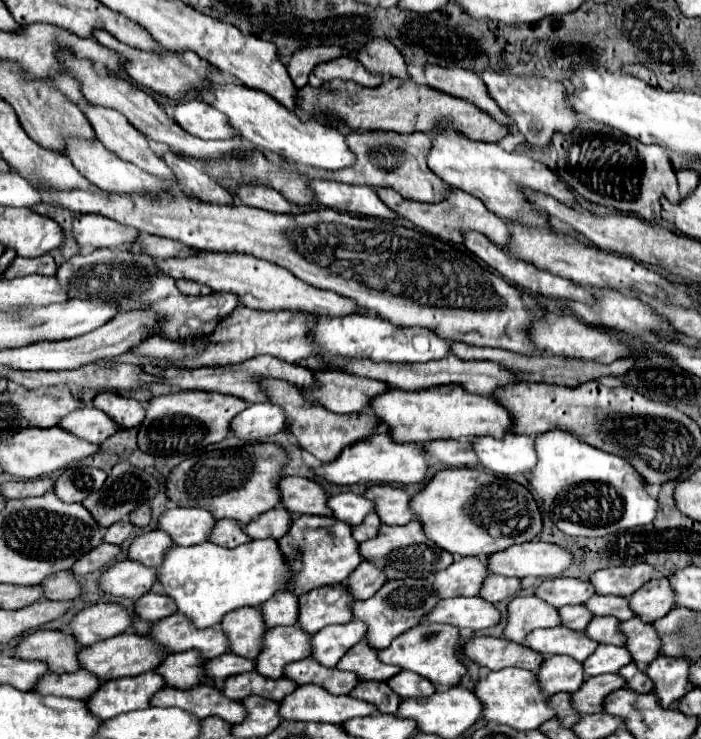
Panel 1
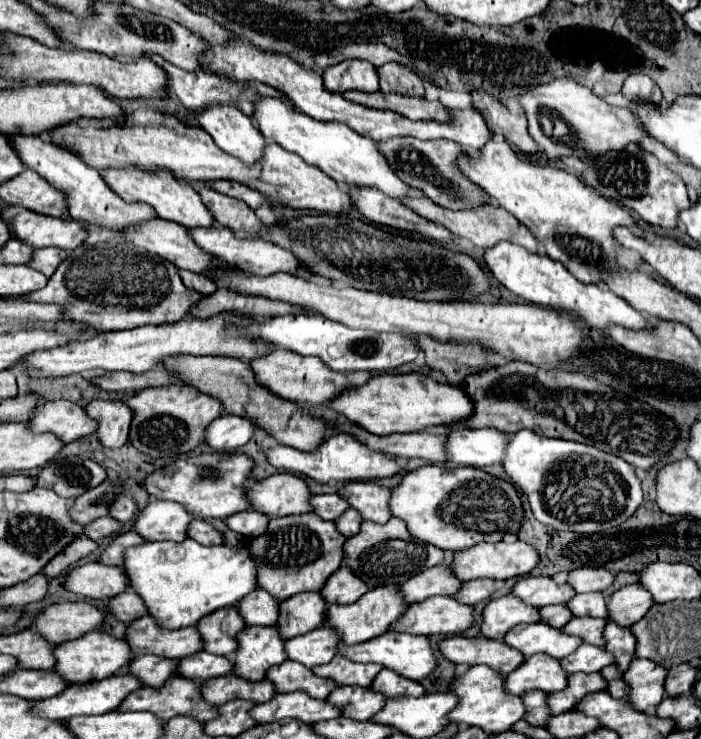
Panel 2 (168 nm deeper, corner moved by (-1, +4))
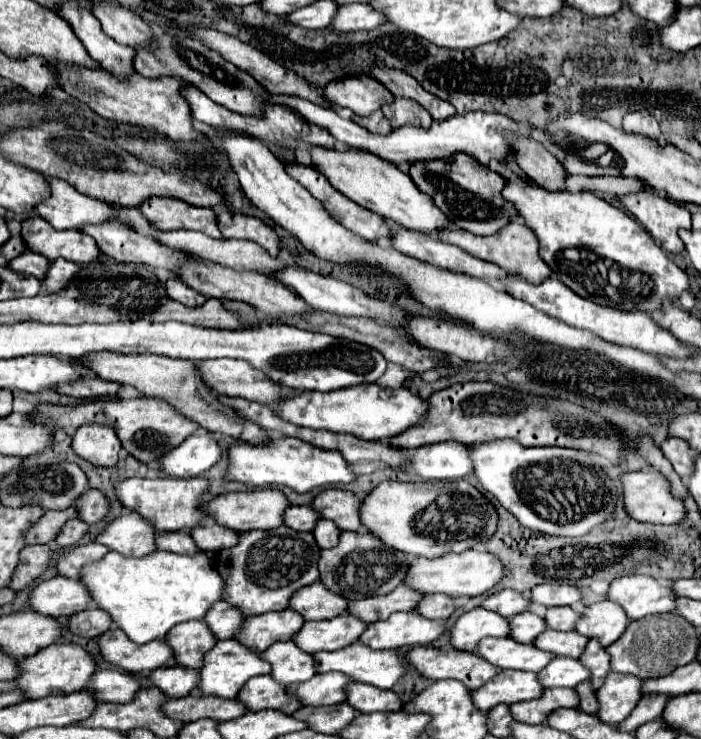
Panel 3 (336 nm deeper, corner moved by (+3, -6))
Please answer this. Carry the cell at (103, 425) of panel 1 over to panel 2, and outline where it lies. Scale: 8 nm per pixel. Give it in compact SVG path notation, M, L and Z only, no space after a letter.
M41 400L27 420L27 428L33 434L53 434L59 440L73 442L81 436L93 434L97 424L87 416L85 408L69 400Z

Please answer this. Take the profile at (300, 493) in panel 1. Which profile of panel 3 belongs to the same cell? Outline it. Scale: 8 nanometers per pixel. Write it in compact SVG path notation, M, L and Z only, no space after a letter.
M247 490L247 492L229 492L223 496L213 498L211 502L203 504L203 510L215 518L217 524L227 526L237 532L247 530L273 530L279 528L285 520L285 510L289 508L289 500L281 490Z

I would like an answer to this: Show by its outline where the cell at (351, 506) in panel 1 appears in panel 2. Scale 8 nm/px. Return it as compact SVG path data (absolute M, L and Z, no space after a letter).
M325 494L325 496L311 496L309 498L313 510L317 512L317 516L321 516L323 520L335 520L337 516L341 516L349 504L347 500L343 500L337 494Z

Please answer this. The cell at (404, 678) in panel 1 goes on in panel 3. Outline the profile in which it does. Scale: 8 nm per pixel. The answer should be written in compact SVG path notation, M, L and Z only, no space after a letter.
M363 682L347 686L347 702L361 712L397 712L403 708L401 698L393 690L381 690Z

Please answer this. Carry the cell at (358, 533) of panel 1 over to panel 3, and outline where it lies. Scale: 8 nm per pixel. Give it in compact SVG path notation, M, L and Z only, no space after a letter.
M321 518L321 522L317 522L313 534L315 534L317 544L319 544L321 548L335 548L335 546L339 544L341 530L339 530L339 526L335 526L333 520Z

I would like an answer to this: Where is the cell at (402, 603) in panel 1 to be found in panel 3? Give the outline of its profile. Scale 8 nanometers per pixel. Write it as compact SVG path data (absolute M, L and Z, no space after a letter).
M341 614L331 620L321 620L321 622L305 622L303 630L297 632L297 644L309 652L331 652L331 650L341 650L353 642L359 640L359 636L367 630L369 624L359 620L353 614Z

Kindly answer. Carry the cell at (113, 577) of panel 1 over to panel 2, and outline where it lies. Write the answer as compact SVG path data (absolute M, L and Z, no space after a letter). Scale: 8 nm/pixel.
M89 562L67 572L63 588L91 600L109 600L127 590L127 576L119 566Z

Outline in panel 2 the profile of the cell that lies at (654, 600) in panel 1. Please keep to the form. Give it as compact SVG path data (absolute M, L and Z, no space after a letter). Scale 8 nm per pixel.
M623 586L609 596L609 620L617 620L617 624L625 624L625 628L629 628L641 620L651 606L653 598L643 586Z

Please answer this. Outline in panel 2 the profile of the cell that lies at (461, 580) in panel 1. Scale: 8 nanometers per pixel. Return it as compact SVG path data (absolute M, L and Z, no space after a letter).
M433 566L417 576L411 576L399 586L399 592L407 604L423 602L429 596L445 594L453 596L461 588L461 580L457 580L447 566Z

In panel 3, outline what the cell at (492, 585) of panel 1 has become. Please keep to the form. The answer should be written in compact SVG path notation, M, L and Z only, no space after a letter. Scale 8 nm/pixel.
M427 594L415 610L425 618L447 620L455 612L455 598L449 598L447 594Z

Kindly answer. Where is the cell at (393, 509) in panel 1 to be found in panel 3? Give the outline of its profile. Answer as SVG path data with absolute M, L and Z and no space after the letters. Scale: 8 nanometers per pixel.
M323 490L311 506L323 518L333 520L341 530L363 530L361 500L349 490Z

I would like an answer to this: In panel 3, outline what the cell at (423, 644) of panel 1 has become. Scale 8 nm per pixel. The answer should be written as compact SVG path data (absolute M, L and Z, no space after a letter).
M355 642L353 646L349 646L347 650L335 650L335 652L317 652L315 656L317 662L317 672L329 672L329 670L337 670L343 672L347 676L351 676L357 682L365 682L365 684L373 684L373 686L381 686L385 690L393 688L405 674L407 674L407 662L405 658L397 652L397 650L373 650L361 642Z

